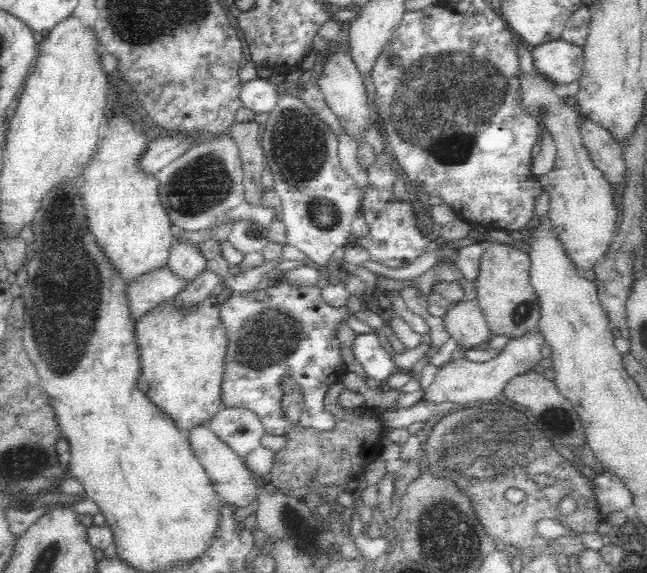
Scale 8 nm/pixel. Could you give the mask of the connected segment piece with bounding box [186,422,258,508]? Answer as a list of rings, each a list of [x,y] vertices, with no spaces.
[[[206,422],[192,426],[186,434],[189,436],[192,451],[210,477],[210,482],[213,484],[218,498],[230,505],[236,505],[236,507],[248,507],[257,498],[258,488],[256,485],[257,477],[248,470],[244,464],[244,459],[224,441],[220,441],[216,433],[207,427]]]

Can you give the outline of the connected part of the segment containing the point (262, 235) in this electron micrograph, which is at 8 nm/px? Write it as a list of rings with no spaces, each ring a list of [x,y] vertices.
[[[257,219],[254,221],[236,220],[230,223],[230,234],[228,234],[227,240],[244,255],[250,254],[250,252],[258,252],[268,244],[269,229],[262,226],[261,221]]]

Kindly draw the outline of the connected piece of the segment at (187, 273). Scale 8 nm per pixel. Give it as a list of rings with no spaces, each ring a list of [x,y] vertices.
[[[175,238],[170,244],[167,267],[176,276],[186,280],[194,280],[200,272],[206,270],[207,258],[200,252],[199,246],[189,238]]]

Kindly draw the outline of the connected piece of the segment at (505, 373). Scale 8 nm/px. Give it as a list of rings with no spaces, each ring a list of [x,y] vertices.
[[[534,326],[522,336],[510,338],[498,356],[484,362],[472,362],[458,351],[448,363],[438,368],[423,399],[429,403],[452,402],[464,406],[494,402],[501,398],[503,389],[514,376],[530,371],[537,363],[540,363],[543,358],[540,348],[544,342],[546,343],[544,335],[537,326]]]

